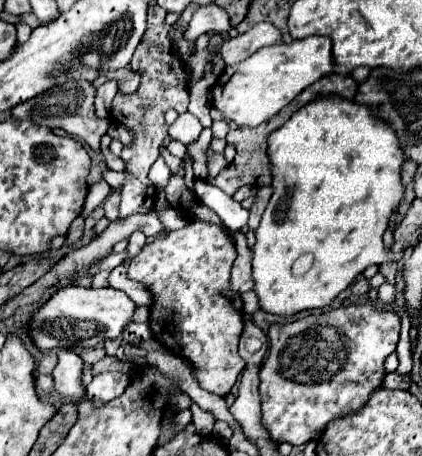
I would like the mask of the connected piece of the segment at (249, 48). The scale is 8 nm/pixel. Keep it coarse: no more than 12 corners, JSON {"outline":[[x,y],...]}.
{"outline":[[259,22],[223,42],[217,54],[227,64],[259,48],[283,44],[273,24]]}

